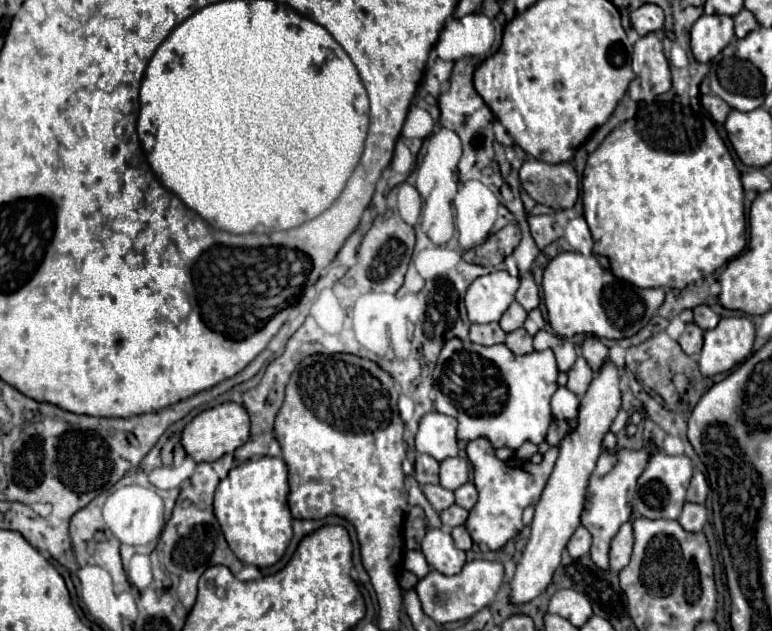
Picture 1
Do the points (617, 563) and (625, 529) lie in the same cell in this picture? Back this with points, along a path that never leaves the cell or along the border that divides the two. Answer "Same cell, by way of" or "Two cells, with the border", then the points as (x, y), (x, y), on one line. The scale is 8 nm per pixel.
Same cell, by way of (618, 563)

